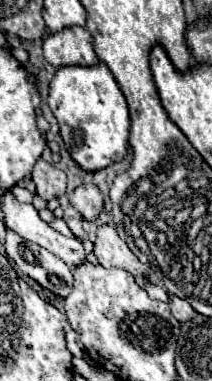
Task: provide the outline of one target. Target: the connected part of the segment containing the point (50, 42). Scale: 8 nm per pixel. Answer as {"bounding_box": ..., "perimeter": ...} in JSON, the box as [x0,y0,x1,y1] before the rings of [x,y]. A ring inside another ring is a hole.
{"bounding_box":[43,25,99,67],"perimeter":[[[79,25],[49,33],[43,39],[43,53],[53,67],[99,63],[91,45],[91,35]]]}

